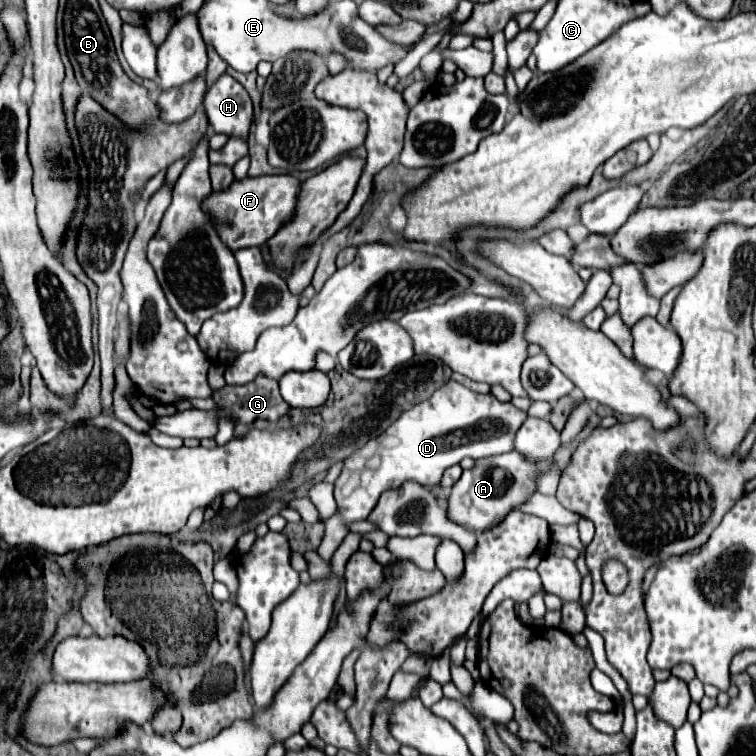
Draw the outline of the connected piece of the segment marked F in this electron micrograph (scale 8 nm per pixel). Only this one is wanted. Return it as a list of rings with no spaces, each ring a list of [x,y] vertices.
[[[294,176],[244,178],[232,184],[228,192],[212,192],[208,200],[204,200],[204,212],[218,220],[216,228],[220,228],[220,236],[224,236],[224,242],[234,250],[246,246],[260,246],[294,218],[300,186],[302,180]]]

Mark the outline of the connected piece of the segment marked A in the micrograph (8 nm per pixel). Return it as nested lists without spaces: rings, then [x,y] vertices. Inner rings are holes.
[[[514,450],[476,460],[474,468],[464,470],[460,480],[450,488],[448,518],[456,524],[468,524],[476,532],[486,530],[496,518],[506,516],[510,510],[526,502],[532,494],[532,488],[528,490],[528,476],[532,476],[532,464],[528,464],[528,460],[520,460],[520,454]]]

